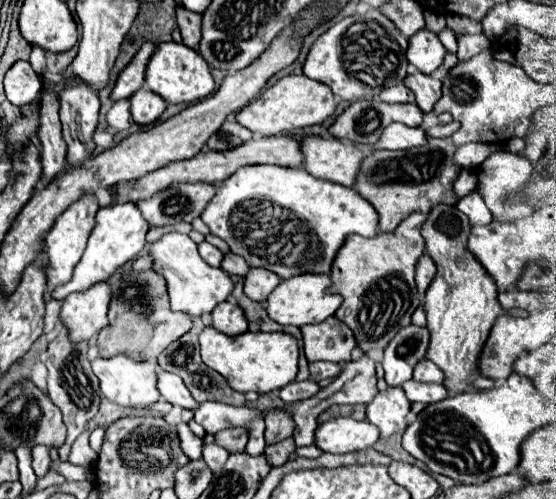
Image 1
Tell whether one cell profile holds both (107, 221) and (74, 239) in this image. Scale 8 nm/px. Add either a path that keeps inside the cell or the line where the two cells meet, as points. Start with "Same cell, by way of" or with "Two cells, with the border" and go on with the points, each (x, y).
Two cells, with the border (71, 279), (74, 268), (86, 249), (88, 238), (97, 222), (98, 210), (101, 208)

